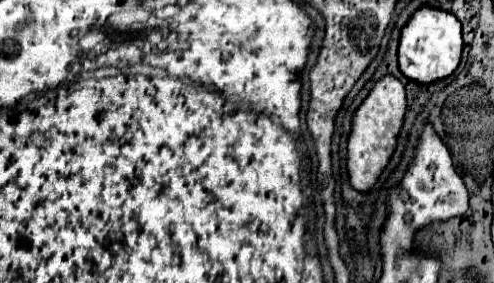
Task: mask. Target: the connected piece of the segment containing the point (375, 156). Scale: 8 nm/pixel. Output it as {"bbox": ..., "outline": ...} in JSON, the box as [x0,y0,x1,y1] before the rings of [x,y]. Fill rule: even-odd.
{"bbox":[346,74,406,192],"outline":[[[386,74],[380,78],[368,96],[362,100],[358,110],[352,114],[352,130],[348,134],[348,156],[346,156],[346,170],[352,188],[366,192],[374,186],[382,170],[386,168],[390,154],[396,146],[396,136],[402,128],[402,118],[406,112],[406,94],[404,94],[404,84],[392,76]]]}

